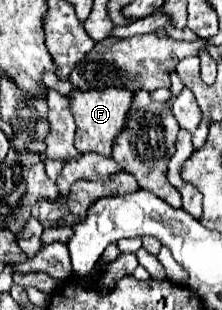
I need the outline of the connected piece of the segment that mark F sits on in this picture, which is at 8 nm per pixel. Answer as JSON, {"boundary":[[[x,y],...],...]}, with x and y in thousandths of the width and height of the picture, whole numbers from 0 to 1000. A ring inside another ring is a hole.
{"boundary":[[[514,277],[468,284],[468,290],[387,290],[387,297],[360,297],[351,284],[333,284],[333,297],[315,297],[306,310],[306,329],[315,329],[315,361],[333,374],[333,394],[342,394],[342,445],[333,445],[342,484],[441,490],[495,510],[505,458],[559,413],[559,387],[568,387],[568,361],[586,348],[595,310],[604,310],[595,290],[514,284]]]}

